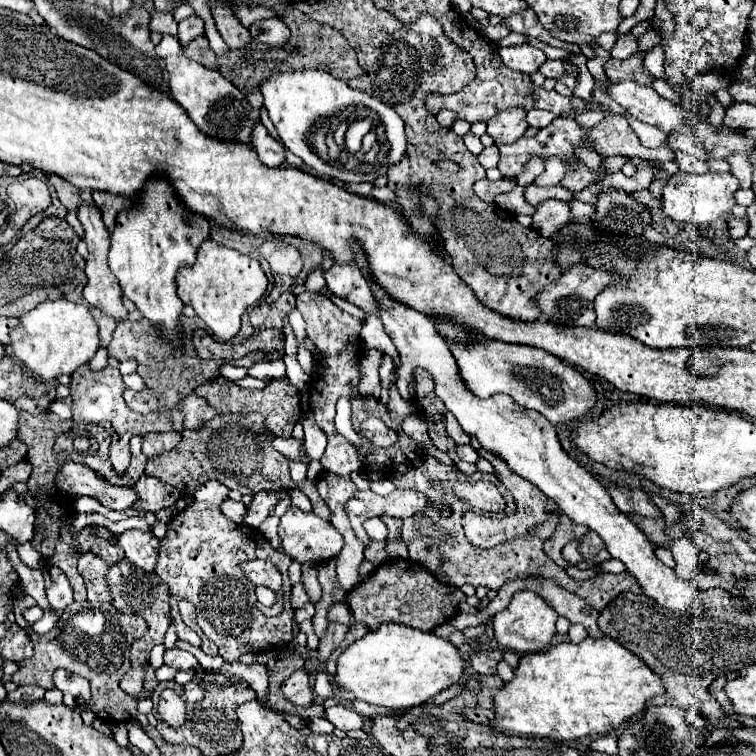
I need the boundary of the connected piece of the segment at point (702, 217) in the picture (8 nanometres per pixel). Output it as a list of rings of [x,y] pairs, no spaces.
[[[680,172],[680,174],[672,176],[662,190],[662,210],[674,222],[706,224],[706,222],[718,220],[720,216],[724,216],[732,210],[732,206],[736,204],[734,192],[738,188],[740,188],[740,184],[730,172],[726,172],[726,174],[718,174],[718,172],[686,174],[686,172]]]

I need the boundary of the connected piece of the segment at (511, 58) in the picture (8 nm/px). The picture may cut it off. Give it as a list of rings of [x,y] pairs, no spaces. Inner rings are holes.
[[[530,44],[500,48],[500,58],[508,68],[524,74],[534,74],[546,62],[546,54]]]

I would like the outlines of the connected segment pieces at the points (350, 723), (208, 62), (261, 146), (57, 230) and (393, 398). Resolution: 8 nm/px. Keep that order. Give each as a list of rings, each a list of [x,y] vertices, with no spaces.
[[[338,704],[326,710],[326,718],[338,728],[338,730],[356,730],[356,728],[364,728],[364,718],[360,714],[356,714],[354,710]]]
[[[204,36],[194,38],[194,40],[184,48],[184,56],[186,56],[188,60],[200,62],[200,64],[206,66],[206,68],[212,68],[212,70],[216,68],[216,54],[214,54],[214,50],[210,48],[208,38],[204,38]]]
[[[258,124],[252,132],[252,142],[256,146],[256,152],[258,152],[258,158],[262,164],[270,166],[270,168],[276,168],[276,166],[282,166],[284,160],[286,160],[286,150],[282,144],[278,144],[262,124]]]
[[[46,216],[40,224],[38,224],[38,228],[34,230],[38,236],[42,236],[42,238],[48,238],[48,240],[54,240],[54,238],[60,238],[60,240],[64,240],[64,242],[70,242],[74,236],[76,236],[76,232],[72,230],[72,226],[64,220],[64,218],[56,218],[56,216]]]
[[[392,386],[390,388],[390,400],[388,400],[388,406],[390,406],[390,410],[392,410],[392,420],[396,422],[396,424],[400,424],[402,422],[402,418],[406,416],[406,414],[410,414],[410,404],[400,396],[400,392],[398,392],[398,388],[396,386]]]

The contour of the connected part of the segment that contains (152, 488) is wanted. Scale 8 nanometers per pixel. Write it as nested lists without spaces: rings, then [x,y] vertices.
[[[142,474],[140,480],[132,486],[132,490],[138,494],[138,502],[134,502],[134,506],[132,506],[136,510],[158,512],[158,510],[172,506],[182,497],[179,490],[162,482],[160,478],[148,476],[148,474]]]

